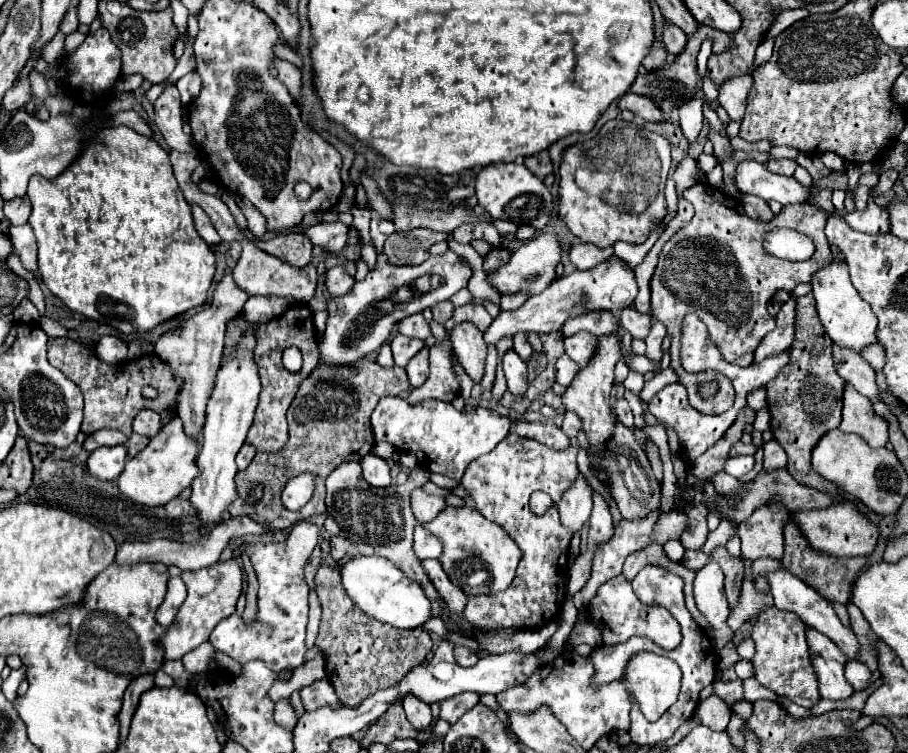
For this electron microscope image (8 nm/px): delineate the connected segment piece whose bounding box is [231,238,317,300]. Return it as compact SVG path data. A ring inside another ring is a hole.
M243 238L241 242L243 252L239 262L235 264L231 276L235 278L235 284L241 286L249 296L279 296L279 298L293 298L293 300L311 300L315 296L315 272L313 264L305 268L295 268L277 256L271 256L263 250L259 250L251 240Z

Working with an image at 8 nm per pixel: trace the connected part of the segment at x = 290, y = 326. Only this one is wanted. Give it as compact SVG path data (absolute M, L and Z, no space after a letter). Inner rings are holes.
M293 304L285 314L265 322L265 324L251 324L247 322L243 316L235 316L231 324L233 330L255 330L255 350L253 350L253 358L257 362L257 368L259 368L259 378L261 378L261 384L263 384L263 390L259 394L259 406L257 406L257 412L255 412L255 420L253 420L253 426L247 434L247 444L255 446L257 450L263 450L263 452L279 452L283 450L283 446L287 444L287 408L291 406L293 398L295 398L295 392L299 390L299 384L303 382L303 378L307 378L307 374L311 374L311 370L317 366L317 360L319 360L319 350L317 350L317 332L313 328L313 322L311 320L295 320L295 316L299 316L299 304ZM289 346L297 346L303 354L303 368L297 372L297 374L291 374L289 370L285 370L283 362L281 362L281 354L285 348Z

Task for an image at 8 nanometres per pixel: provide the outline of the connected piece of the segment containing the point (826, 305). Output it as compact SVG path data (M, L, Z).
M833 256L831 266L823 266L823 270L819 270L815 278L811 278L811 288L813 288L815 302L817 302L817 314L821 318L821 324L833 342L853 348L853 350L861 350L863 346L875 342L877 318L871 306L859 296L859 292L851 284L847 260Z

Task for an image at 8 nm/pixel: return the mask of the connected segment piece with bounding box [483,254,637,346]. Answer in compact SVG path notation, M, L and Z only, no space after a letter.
M613 254L611 258L607 258L605 262L599 262L599 266L591 270L585 270L585 272L575 270L569 276L557 278L557 282L547 286L547 290L543 290L541 294L529 298L521 308L501 310L499 316L491 322L491 326L483 332L483 340L487 346L495 346L501 338L515 336L521 330L535 332L535 334L555 332L555 330L561 330L565 320L575 318L589 310L611 310L611 312L623 310L633 304L635 296L637 296L637 282L635 282L635 274L631 266Z

